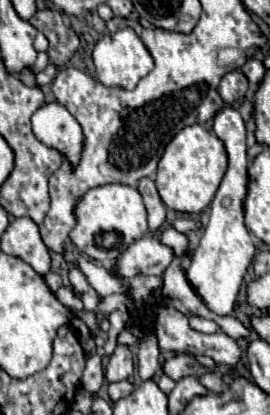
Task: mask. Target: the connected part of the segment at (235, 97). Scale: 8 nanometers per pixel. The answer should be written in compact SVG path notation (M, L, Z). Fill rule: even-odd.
M233 70L229 74L225 74L219 82L219 96L223 98L225 104L229 106L239 106L243 100L245 100L245 92L247 92L247 78L239 72L239 70Z

